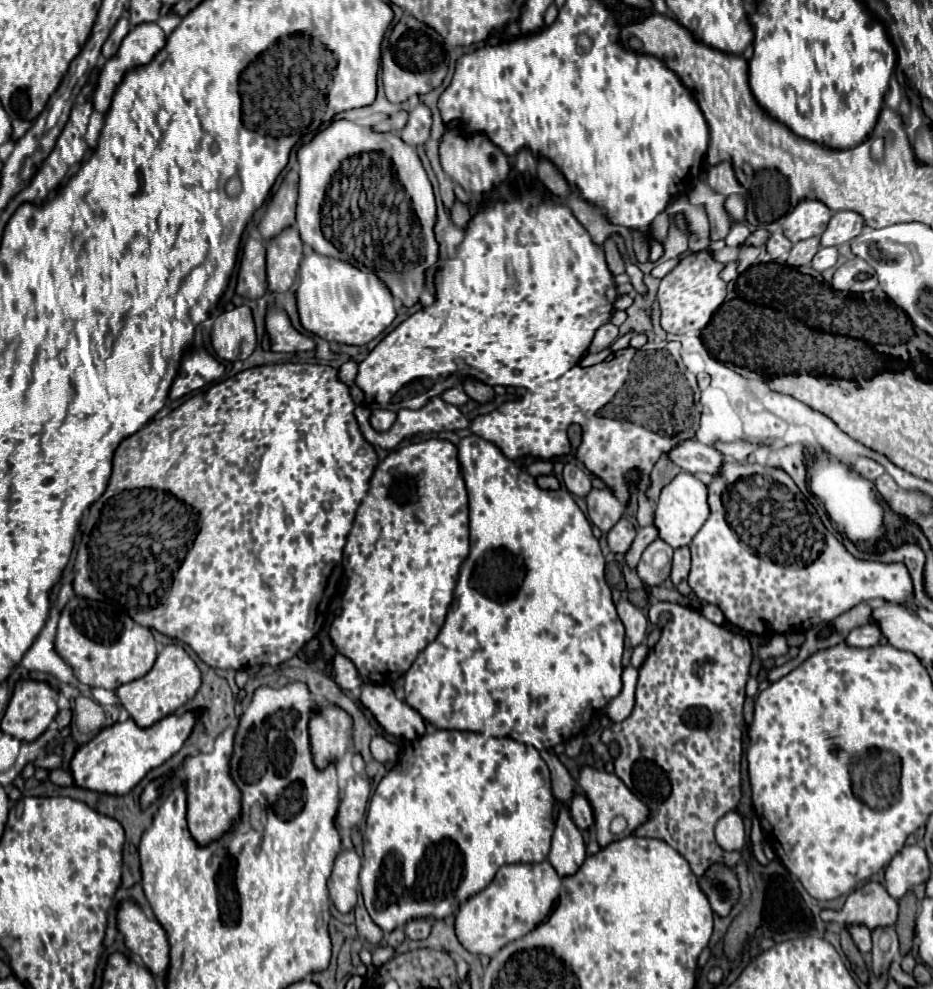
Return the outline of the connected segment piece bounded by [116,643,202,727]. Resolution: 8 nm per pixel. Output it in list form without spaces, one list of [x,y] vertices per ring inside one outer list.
[[[172,643],[172,645],[166,645],[158,653],[154,667],[144,677],[130,681],[126,685],[120,685],[116,695],[120,699],[120,705],[128,709],[130,717],[136,721],[138,727],[150,727],[162,717],[184,707],[194,697],[194,693],[200,689],[200,683],[202,683],[200,669],[192,661],[192,657],[184,651],[184,647]]]

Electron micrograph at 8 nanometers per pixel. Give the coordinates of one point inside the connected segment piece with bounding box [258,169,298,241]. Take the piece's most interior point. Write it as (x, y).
(281, 213)

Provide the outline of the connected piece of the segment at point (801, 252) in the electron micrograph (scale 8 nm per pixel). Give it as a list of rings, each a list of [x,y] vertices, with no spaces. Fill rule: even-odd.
[[[818,237],[812,239],[804,239],[792,245],[790,249],[790,257],[788,257],[788,265],[792,267],[800,267],[800,265],[808,265],[812,261],[812,257],[816,255],[816,251],[820,249]]]

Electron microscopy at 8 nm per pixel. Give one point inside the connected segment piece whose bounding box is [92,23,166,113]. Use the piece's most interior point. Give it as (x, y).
(140, 45)

